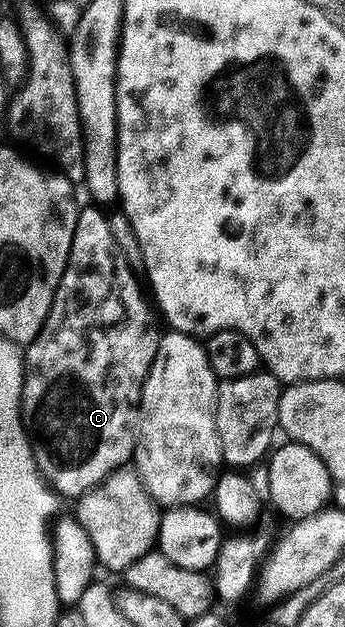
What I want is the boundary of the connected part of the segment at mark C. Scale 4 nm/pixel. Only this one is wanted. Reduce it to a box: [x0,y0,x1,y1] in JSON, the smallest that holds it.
[20,204,161,500]

